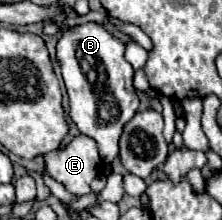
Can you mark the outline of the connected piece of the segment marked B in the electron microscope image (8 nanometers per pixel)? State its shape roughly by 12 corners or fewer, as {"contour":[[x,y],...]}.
{"contour":[[98,23],[56,45],[80,133],[104,163],[140,99],[126,43]]}

